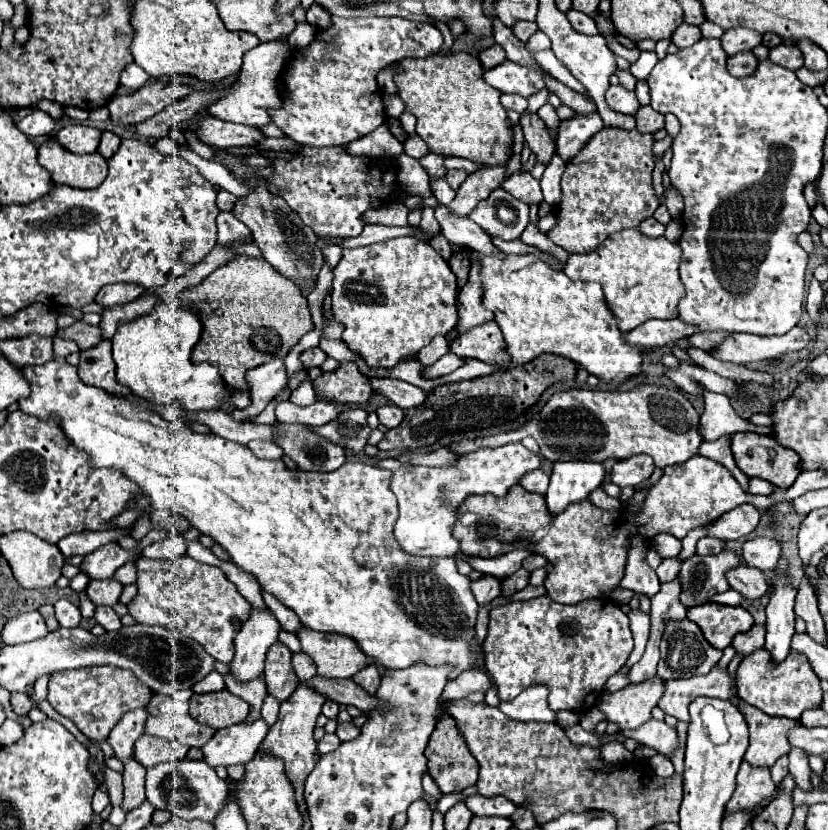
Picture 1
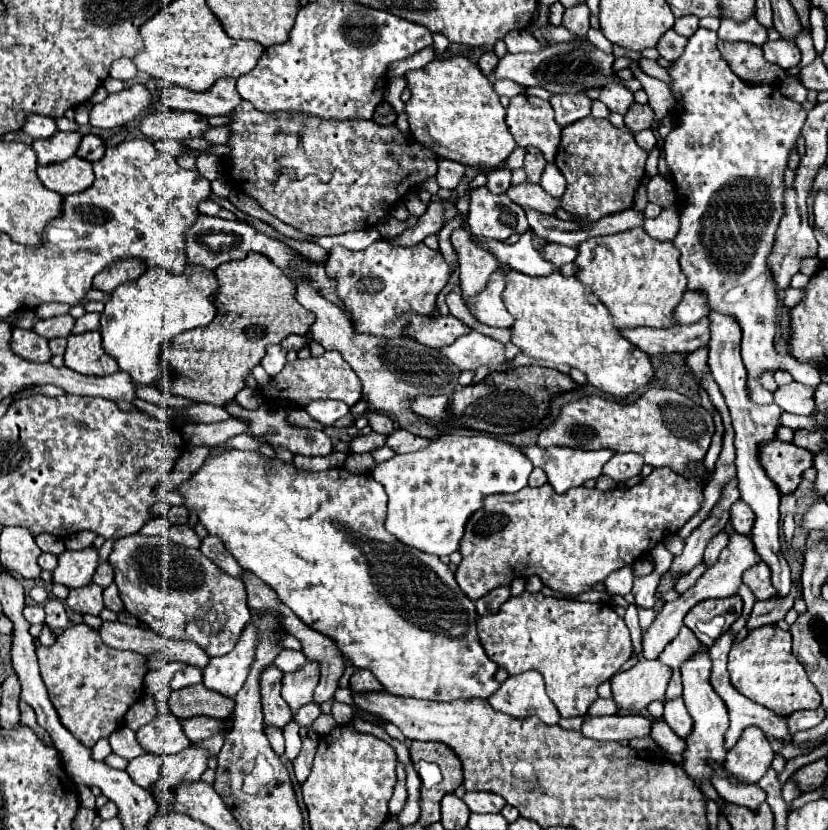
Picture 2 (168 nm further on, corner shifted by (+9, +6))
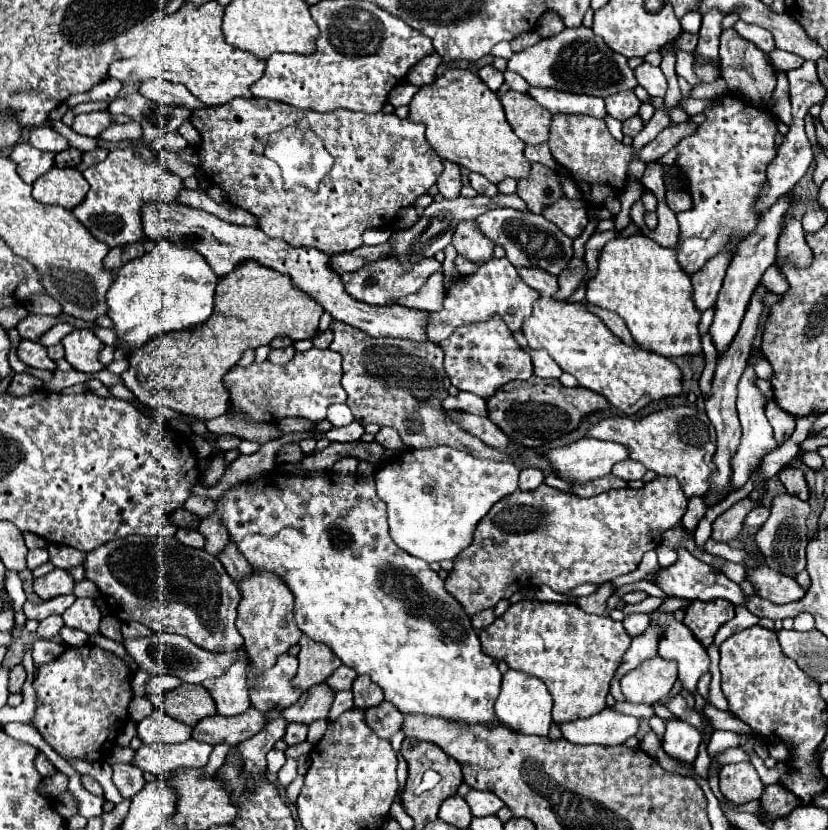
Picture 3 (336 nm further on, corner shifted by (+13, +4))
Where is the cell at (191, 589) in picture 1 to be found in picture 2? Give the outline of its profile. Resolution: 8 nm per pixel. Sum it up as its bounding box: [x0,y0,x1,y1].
[109,534,251,656]

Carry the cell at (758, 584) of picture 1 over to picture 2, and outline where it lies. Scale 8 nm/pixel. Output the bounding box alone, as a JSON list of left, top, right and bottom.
[743,562,775,600]

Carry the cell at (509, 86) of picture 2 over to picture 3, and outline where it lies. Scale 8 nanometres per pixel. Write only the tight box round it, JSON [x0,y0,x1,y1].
[505,72,529,92]

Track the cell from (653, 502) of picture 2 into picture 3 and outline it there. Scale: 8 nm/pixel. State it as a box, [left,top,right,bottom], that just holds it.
[445,476,687,616]

